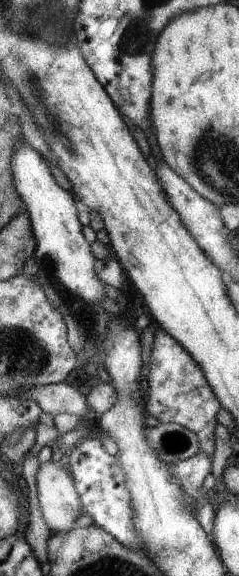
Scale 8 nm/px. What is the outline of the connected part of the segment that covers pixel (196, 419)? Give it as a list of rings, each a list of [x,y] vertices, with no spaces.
[[[161,328],[155,330],[154,336],[147,375],[147,413],[159,423],[176,423],[195,433],[198,437],[199,453],[213,459],[216,440],[214,431],[218,424],[216,417],[222,408],[218,397],[209,387],[199,364],[182,348],[180,342],[175,341],[170,333]]]

